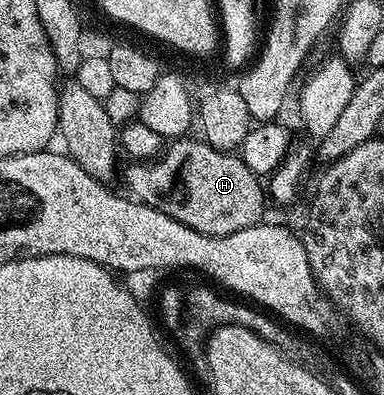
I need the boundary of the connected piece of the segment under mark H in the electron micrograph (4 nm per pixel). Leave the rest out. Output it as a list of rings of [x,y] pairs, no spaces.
[[[202,138],[190,139],[173,139],[159,156],[147,162],[129,163],[129,168],[124,172],[127,195],[139,200],[141,204],[162,210],[162,214],[190,226],[190,230],[211,236],[234,234],[234,230],[246,230],[246,226],[261,223],[265,219],[264,200],[266,204],[266,188],[261,177],[255,176],[239,155],[214,150],[214,146]]]

